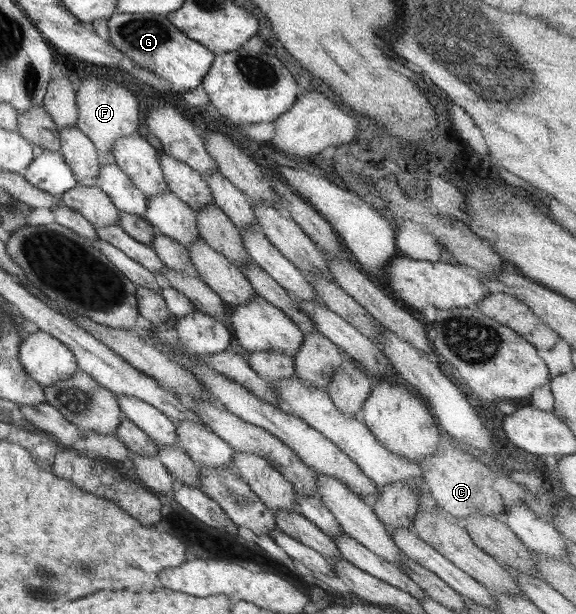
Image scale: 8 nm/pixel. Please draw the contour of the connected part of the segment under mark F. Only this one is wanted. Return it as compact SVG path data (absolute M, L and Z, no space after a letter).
M86 75L82 79L82 85L76 89L76 101L79 109L79 116L76 126L82 130L94 142L96 149L112 153L112 144L116 139L137 133L138 123L140 123L140 109L136 95L126 89L122 83L110 81L102 75Z

